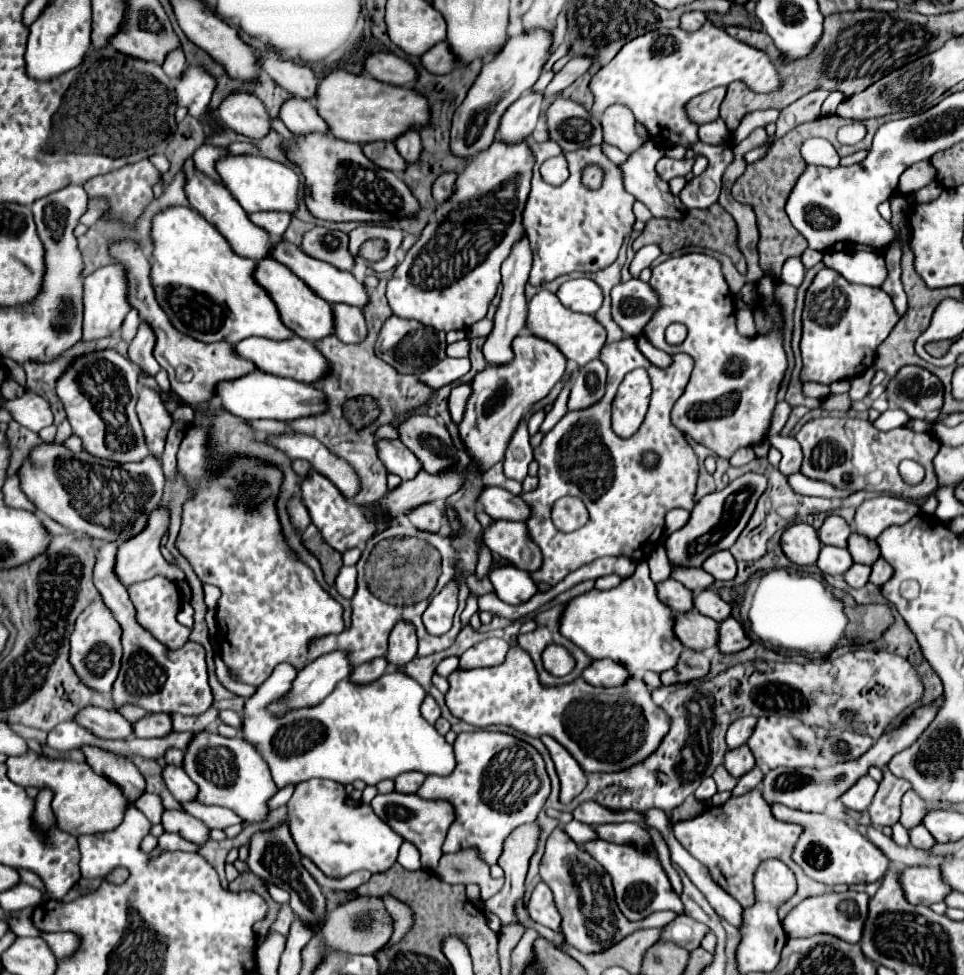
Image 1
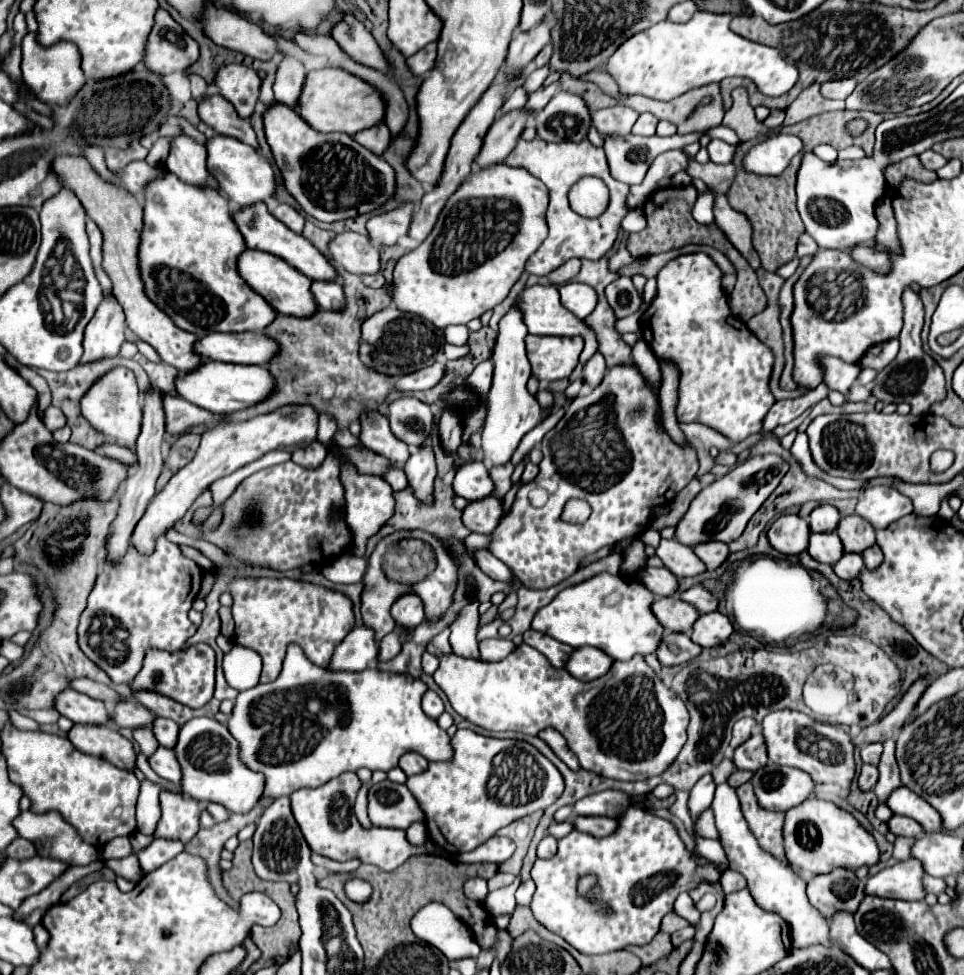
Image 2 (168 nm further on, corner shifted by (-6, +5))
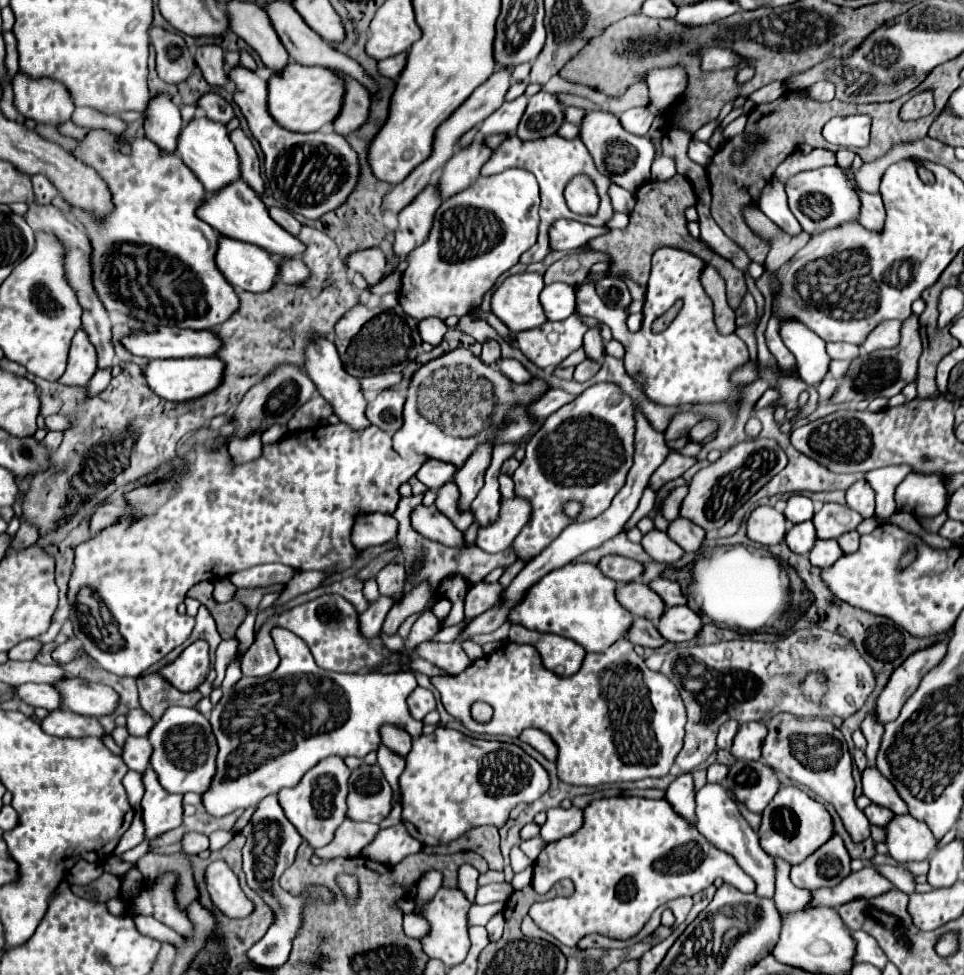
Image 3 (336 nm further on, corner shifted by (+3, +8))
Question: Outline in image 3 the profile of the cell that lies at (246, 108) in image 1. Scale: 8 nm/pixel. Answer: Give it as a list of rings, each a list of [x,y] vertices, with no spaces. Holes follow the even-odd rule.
[[[201,46],[195,52],[195,62],[203,72],[203,78],[211,86],[225,86],[229,84],[229,74],[225,70],[225,56],[219,46]]]

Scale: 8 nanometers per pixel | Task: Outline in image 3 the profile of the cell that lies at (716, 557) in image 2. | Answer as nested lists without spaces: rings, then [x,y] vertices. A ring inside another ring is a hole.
[[[677,518],[669,524],[667,534],[685,550],[685,552],[697,552],[703,546],[705,540],[705,530],[699,528],[697,524]]]

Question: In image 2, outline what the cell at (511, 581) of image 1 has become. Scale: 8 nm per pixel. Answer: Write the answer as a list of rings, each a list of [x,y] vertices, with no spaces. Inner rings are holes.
[[[478,549],[474,551],[474,561],[476,565],[492,579],[498,581],[510,581],[514,577],[512,571],[508,571],[508,567],[504,567],[504,563],[500,563],[500,559],[496,559],[488,549]]]

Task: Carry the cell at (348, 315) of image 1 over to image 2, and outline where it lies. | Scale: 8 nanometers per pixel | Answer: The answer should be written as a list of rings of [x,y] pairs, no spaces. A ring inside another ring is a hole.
[[[312,281],[310,291],[320,309],[336,309],[344,303],[340,281]]]

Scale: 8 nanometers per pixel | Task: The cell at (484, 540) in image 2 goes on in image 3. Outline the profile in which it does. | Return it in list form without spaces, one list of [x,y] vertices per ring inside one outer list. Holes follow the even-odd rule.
[[[523,498],[501,500],[499,518],[493,524],[489,524],[487,528],[479,526],[476,545],[488,553],[507,550],[531,516],[527,504],[529,502]]]

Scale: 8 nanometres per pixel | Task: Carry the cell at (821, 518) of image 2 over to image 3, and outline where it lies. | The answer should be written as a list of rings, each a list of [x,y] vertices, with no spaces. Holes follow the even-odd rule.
[[[791,496],[789,502],[787,502],[787,508],[785,508],[785,518],[789,520],[789,524],[801,524],[801,522],[807,522],[811,520],[811,516],[815,514],[815,508],[813,508],[813,502],[811,498],[807,496]]]

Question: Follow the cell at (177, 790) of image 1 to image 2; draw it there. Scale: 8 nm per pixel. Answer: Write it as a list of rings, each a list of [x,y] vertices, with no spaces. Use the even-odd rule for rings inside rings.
[[[158,747],[150,757],[148,757],[150,767],[154,773],[170,783],[180,783],[180,767],[176,763],[176,755],[168,747]]]

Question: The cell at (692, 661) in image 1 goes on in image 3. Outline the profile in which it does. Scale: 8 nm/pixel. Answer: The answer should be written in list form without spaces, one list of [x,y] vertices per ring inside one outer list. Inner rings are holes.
[[[637,618],[633,628],[629,630],[627,638],[633,642],[633,644],[639,644],[643,648],[661,648],[667,644],[667,640],[663,640],[663,636],[659,636],[659,630],[655,628],[653,622],[647,622],[643,618]]]

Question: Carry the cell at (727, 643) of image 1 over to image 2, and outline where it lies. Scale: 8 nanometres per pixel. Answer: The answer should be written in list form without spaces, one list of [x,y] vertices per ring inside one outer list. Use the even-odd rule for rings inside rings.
[[[718,611],[698,615],[696,623],[692,625],[690,639],[700,647],[716,647],[724,643],[732,635],[730,619]]]

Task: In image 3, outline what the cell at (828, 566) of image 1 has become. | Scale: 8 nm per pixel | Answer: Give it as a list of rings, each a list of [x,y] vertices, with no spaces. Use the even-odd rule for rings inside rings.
[[[801,522],[793,526],[785,536],[785,542],[789,544],[789,548],[801,556],[809,556],[811,548],[815,546],[815,540],[817,540],[815,526],[811,522]]]

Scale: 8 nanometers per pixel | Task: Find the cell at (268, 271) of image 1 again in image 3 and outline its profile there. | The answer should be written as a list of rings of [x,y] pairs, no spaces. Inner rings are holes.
[[[221,236],[215,256],[217,268],[236,291],[269,292],[279,276],[279,264],[263,248]]]

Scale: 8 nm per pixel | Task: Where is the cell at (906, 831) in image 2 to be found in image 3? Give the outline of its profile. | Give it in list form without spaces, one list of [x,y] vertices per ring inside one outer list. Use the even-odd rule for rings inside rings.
[[[871,804],[871,806],[865,808],[865,816],[869,818],[871,824],[875,824],[875,826],[879,826],[879,828],[885,828],[885,824],[887,824],[887,820],[891,820],[893,812],[887,810],[887,808],[881,808],[881,806],[877,806],[877,804]]]

